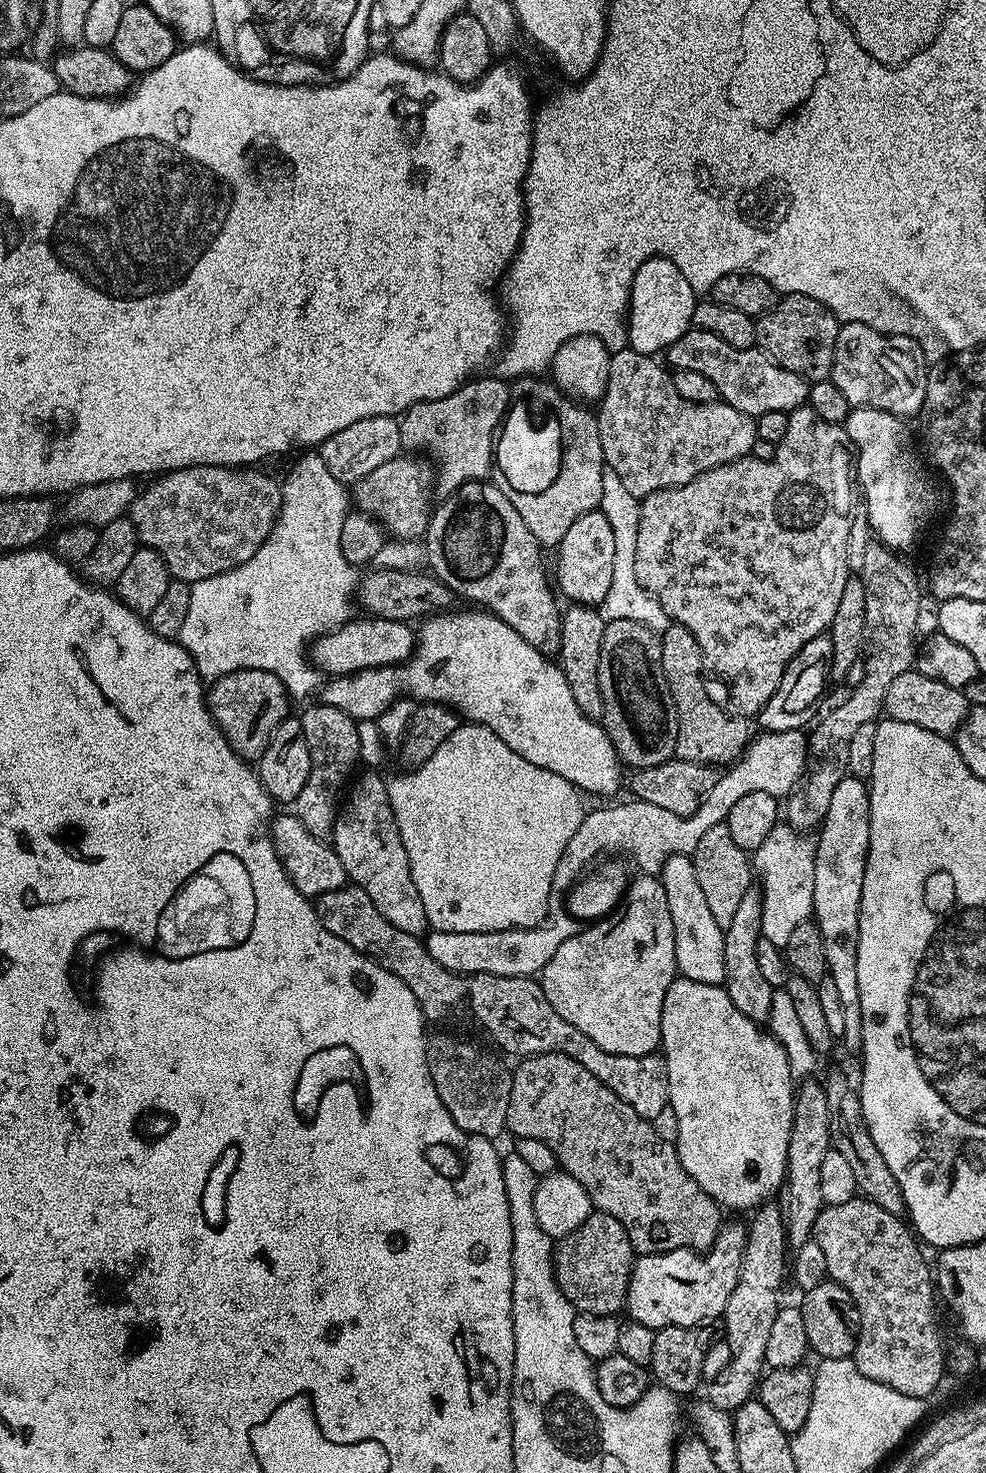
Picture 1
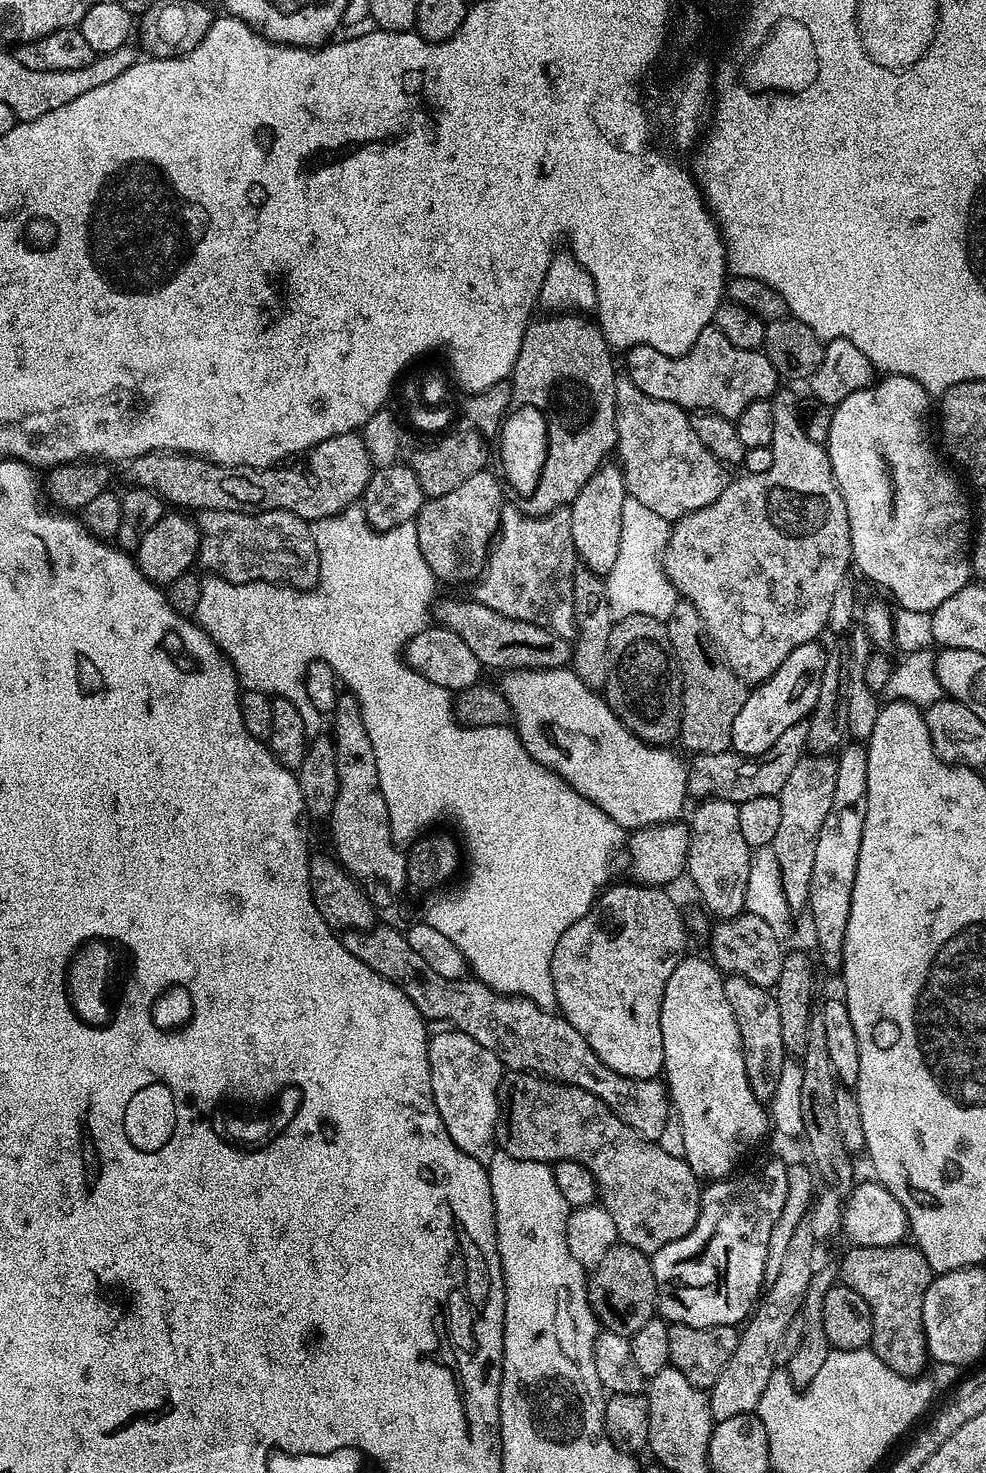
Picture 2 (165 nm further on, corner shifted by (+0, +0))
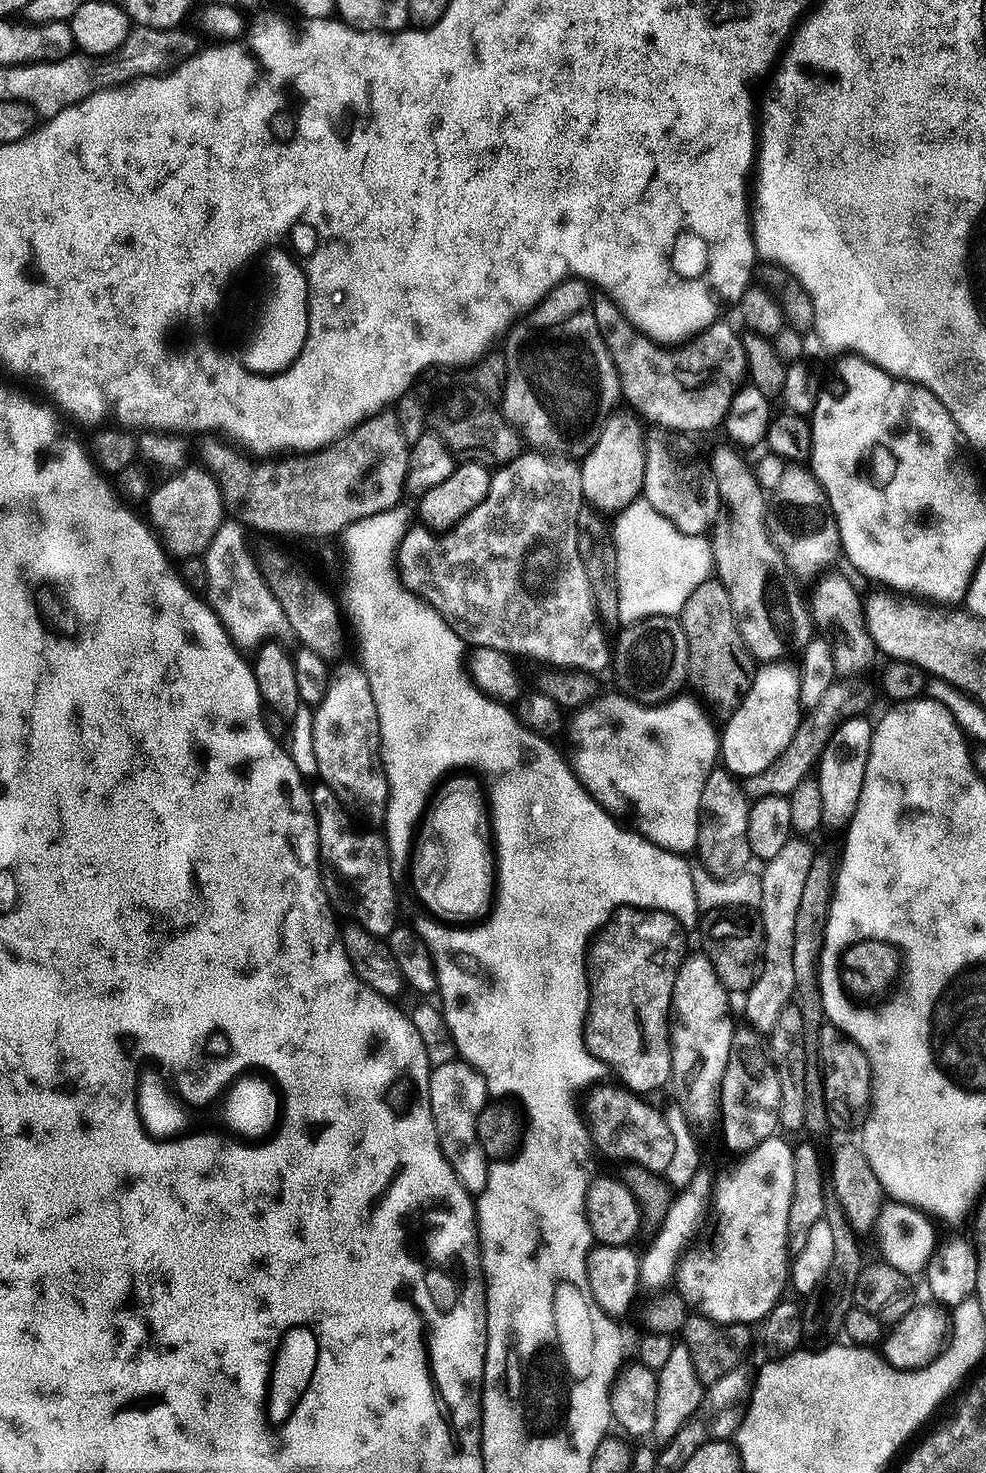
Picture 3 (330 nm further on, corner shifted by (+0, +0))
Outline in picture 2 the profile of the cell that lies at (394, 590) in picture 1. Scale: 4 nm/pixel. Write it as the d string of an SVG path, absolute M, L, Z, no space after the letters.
M474 598L468 600L440 600L434 604L436 608L435 623L441 628L449 628L470 650L474 650L474 658L485 669L515 670L518 668L567 668L572 659L573 645L564 640L557 632L542 624L531 624L525 620L515 620L509 616L490 610L490 606L482 606Z

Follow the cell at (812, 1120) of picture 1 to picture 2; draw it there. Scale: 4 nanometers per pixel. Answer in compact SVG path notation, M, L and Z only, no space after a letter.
M801 1223L794 1230L794 1238L790 1238L786 1254L782 1254L782 1270L778 1270L778 1278L774 1278L774 1282L767 1285L766 1291L760 1296L756 1307L752 1309L752 1315L748 1317L740 1332L738 1346L734 1350L734 1354L730 1354L730 1362L726 1362L726 1366L722 1366L722 1374L718 1374L718 1382L714 1382L714 1386L710 1390L708 1405L712 1411L713 1421L734 1418L734 1414L755 1412L758 1402L762 1398L762 1390L766 1390L766 1382L770 1382L773 1371L777 1367L778 1342L782 1342L782 1334L786 1334L786 1326L790 1326L790 1318L801 1315L804 1307L804 1299L814 1271L812 1259L816 1256L816 1248L818 1248L818 1244L812 1238L812 1231L808 1229L807 1223Z

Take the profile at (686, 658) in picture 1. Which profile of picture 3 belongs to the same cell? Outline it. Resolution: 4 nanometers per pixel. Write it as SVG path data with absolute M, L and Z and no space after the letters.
M715 578L702 582L698 590L694 590L690 598L686 598L686 606L682 606L678 619L686 634L687 683L690 688L692 684L691 691L717 717L718 715L720 718L732 716L734 710L738 710L742 698L746 698L750 690L754 661L744 644L744 639L740 636L740 626L730 606L730 594L726 594L726 586L723 582Z

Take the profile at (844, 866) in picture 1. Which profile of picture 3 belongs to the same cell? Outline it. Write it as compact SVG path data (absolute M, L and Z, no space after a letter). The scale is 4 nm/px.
M855 716L837 723L828 744L821 753L818 761L818 781L822 794L822 820L823 827L847 829L854 818L854 810L858 810L858 798L862 794L862 782L866 778L866 758L870 758L870 742L872 741L873 721L864 716Z

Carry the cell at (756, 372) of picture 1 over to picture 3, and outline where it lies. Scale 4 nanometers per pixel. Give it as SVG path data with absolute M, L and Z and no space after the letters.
M603 294L593 299L590 311L598 322L602 342L606 342L606 350L610 350L610 358L618 370L623 403L628 403L633 408L629 409L637 417L645 421L648 419L649 425L657 428L667 428L670 432L685 434L708 432L711 428L719 429L723 425L726 410L730 410L730 402L736 391L745 383L748 371L739 331L735 332L730 325L717 322L679 346L661 346L637 330L622 314L622 310L618 310L616 303Z

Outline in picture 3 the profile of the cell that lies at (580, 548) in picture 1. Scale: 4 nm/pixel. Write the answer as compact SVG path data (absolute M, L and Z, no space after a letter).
M613 414L603 421L595 446L584 453L579 461L584 499L601 514L622 511L630 506L630 502L641 499L644 490L646 432L645 429L640 429L641 421L635 415L627 415Z

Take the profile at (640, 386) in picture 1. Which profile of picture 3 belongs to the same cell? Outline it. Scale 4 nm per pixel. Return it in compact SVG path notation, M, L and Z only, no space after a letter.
M653 427L651 431L644 441L646 474L643 499L648 500L650 506L658 510L658 514L674 522L674 526L678 526L682 534L704 536L715 525L722 512L718 486L712 477L709 461L700 457L691 435L670 432L667 428Z

